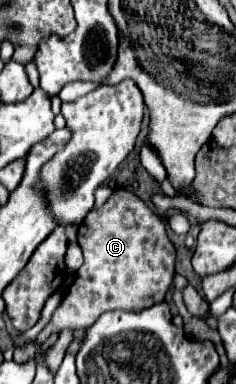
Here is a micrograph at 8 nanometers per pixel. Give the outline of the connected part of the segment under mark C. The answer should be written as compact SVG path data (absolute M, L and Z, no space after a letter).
M116 189L110 199L78 227L78 245L84 251L84 265L76 271L52 321L42 329L42 337L62 329L86 329L106 311L138 313L164 301L174 281L176 247L166 235L166 223L136 193Z

